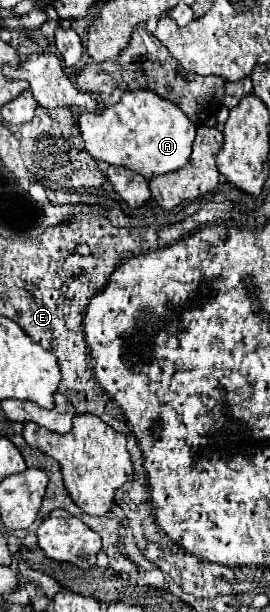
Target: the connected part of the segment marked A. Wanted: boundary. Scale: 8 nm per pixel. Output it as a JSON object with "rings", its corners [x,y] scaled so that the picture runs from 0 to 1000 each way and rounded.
{"rings":[[[541,145],[459,149],[444,165],[378,185],[296,185],[289,204],[311,208],[319,243],[356,263],[474,273],[541,292],[681,273],[711,250],[719,201],[652,168]]]}

